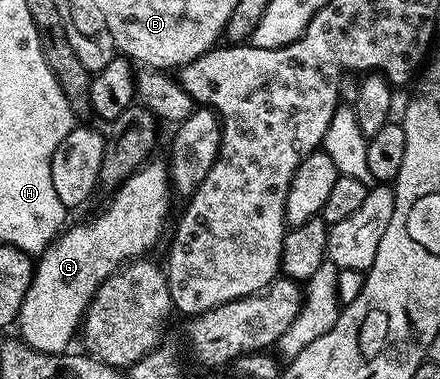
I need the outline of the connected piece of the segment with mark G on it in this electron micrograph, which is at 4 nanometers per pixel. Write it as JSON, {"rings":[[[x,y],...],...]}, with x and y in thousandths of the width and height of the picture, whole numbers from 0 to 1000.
{"rings":[[[336,425],[295,462],[270,493],[259,496],[252,538],[227,567],[216,567],[207,588],[180,588],[173,599],[155,596],[80,694],[80,718],[70,734],[66,763],[57,773],[57,794],[43,818],[39,844],[41,892],[68,910],[80,926],[105,937],[141,937],[155,923],[161,892],[173,892],[182,871],[189,834],[207,805],[207,786],[220,773],[227,752],[268,715],[273,704],[336,670],[334,662],[361,631],[370,596],[380,588],[380,565],[389,557],[393,496],[389,464],[377,427]]]}

